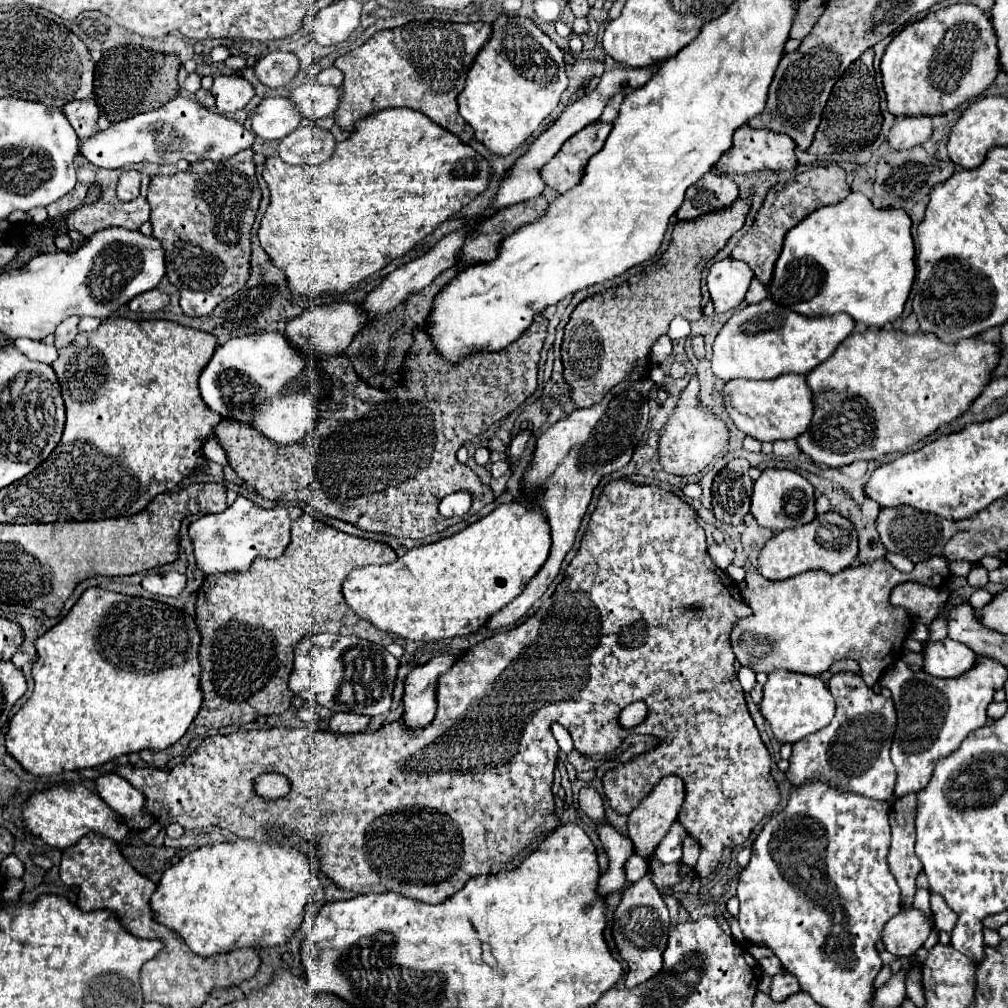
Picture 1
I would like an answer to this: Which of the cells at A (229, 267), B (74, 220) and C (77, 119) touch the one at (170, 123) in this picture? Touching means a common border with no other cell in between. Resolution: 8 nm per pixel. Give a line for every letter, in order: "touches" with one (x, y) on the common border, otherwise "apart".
A: touches (223, 159)
B: touches (131, 163)
C: touches (89, 135)

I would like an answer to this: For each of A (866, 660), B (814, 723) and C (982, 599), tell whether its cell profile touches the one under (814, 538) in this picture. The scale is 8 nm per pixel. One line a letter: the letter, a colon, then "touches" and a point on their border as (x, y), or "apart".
A: touches (801, 573)
B: apart
C: apart

